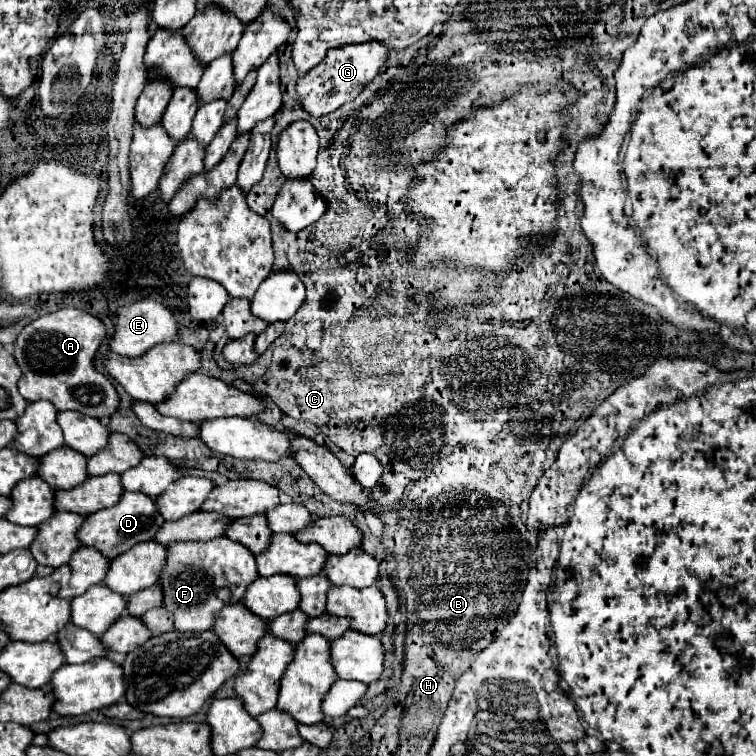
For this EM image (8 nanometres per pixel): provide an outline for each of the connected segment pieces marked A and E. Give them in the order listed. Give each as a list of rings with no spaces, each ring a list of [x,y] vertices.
[[[60,308],[26,324],[16,342],[14,358],[22,370],[18,392],[24,400],[48,400],[56,410],[76,410],[86,416],[110,416],[118,408],[112,382],[94,368],[94,354],[106,336],[104,324],[76,308]]]
[[[140,300],[132,302],[128,306],[120,306],[116,310],[116,320],[114,320],[114,334],[112,340],[108,342],[108,348],[116,354],[128,356],[128,358],[138,358],[152,346],[160,342],[174,342],[178,340],[178,326],[172,316],[172,312],[162,306],[160,302],[154,300]]]

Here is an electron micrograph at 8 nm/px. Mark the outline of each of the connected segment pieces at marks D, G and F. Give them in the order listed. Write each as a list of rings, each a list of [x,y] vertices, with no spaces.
[[[124,492],[116,506],[98,510],[96,514],[90,514],[88,518],[84,518],[78,530],[78,538],[82,546],[92,546],[100,550],[106,558],[116,558],[124,554],[126,550],[130,550],[132,546],[152,540],[162,524],[164,524],[164,518],[156,512],[152,498],[144,494],[136,494],[136,492]]]
[[[364,42],[364,44],[350,44],[344,48],[336,48],[336,50],[328,50],[324,62],[320,62],[320,66],[314,66],[308,74],[304,74],[298,80],[298,98],[302,108],[318,118],[324,114],[330,114],[334,110],[338,110],[342,104],[352,102],[366,84],[370,84],[374,80],[374,76],[380,72],[382,64],[386,62],[388,56],[388,48],[380,42]]]
[[[214,538],[208,542],[172,542],[166,546],[168,558],[164,574],[160,574],[160,586],[164,590],[164,608],[174,616],[174,628],[182,632],[212,630],[214,612],[222,608],[222,600],[216,596],[220,588],[230,590],[230,602],[240,602],[246,588],[258,576],[252,552],[232,542],[230,538]]]

